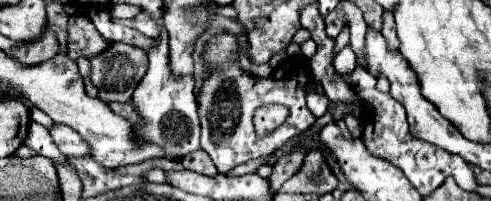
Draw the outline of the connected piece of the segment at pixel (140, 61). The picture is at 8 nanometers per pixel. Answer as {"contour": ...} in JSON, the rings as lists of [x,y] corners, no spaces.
{"contour":[[[113,42],[101,54],[89,58],[89,78],[97,88],[97,98],[111,102],[129,102],[135,90],[137,78],[141,80],[147,72],[147,54],[139,48],[127,48],[123,42]]]}

